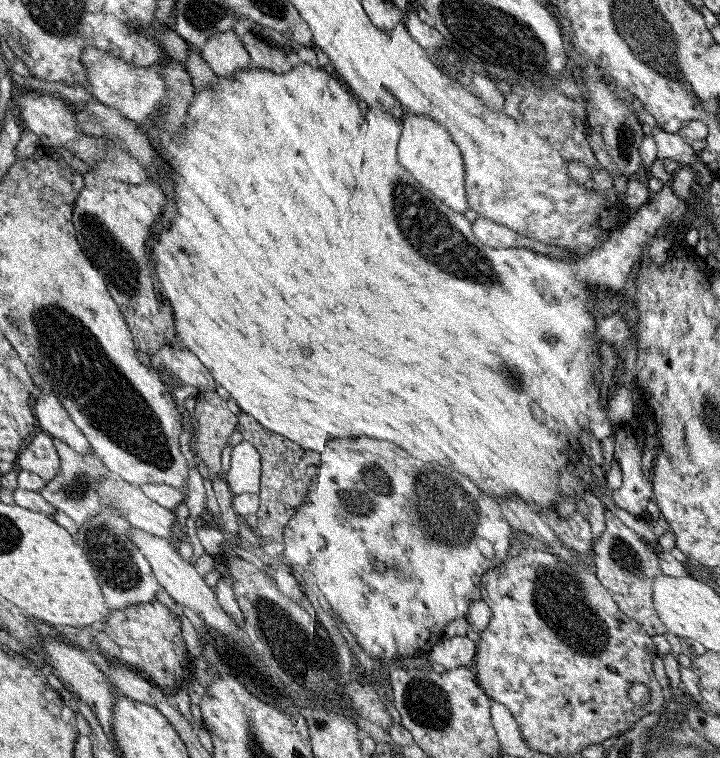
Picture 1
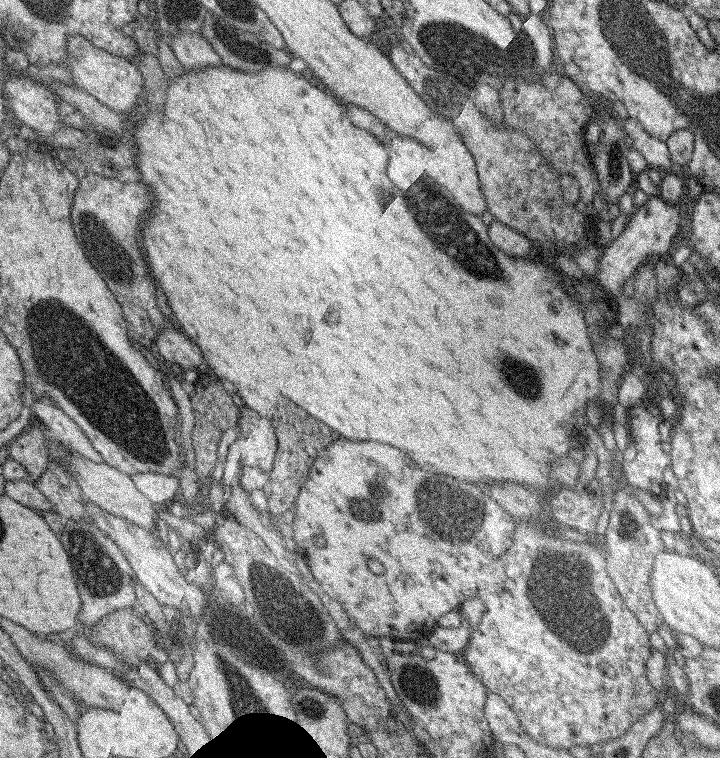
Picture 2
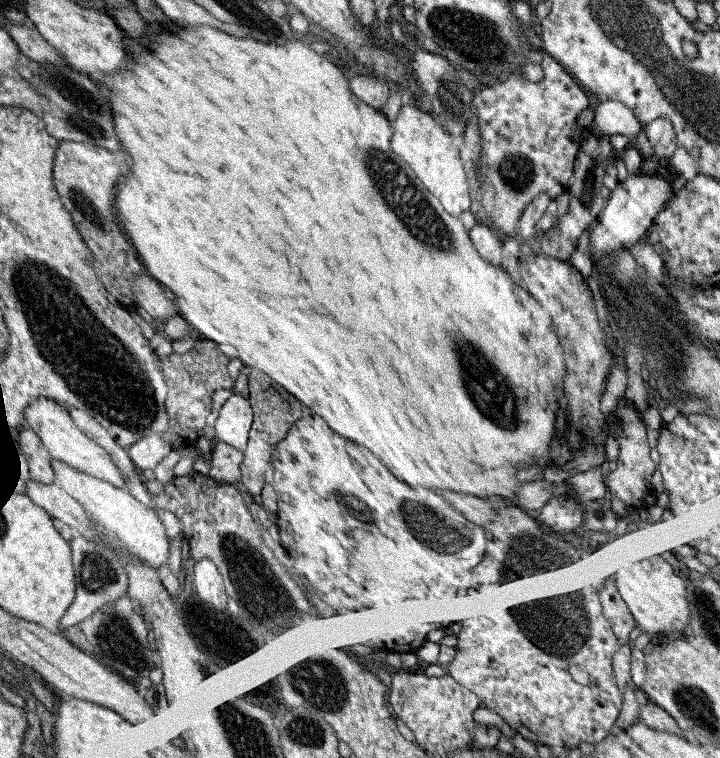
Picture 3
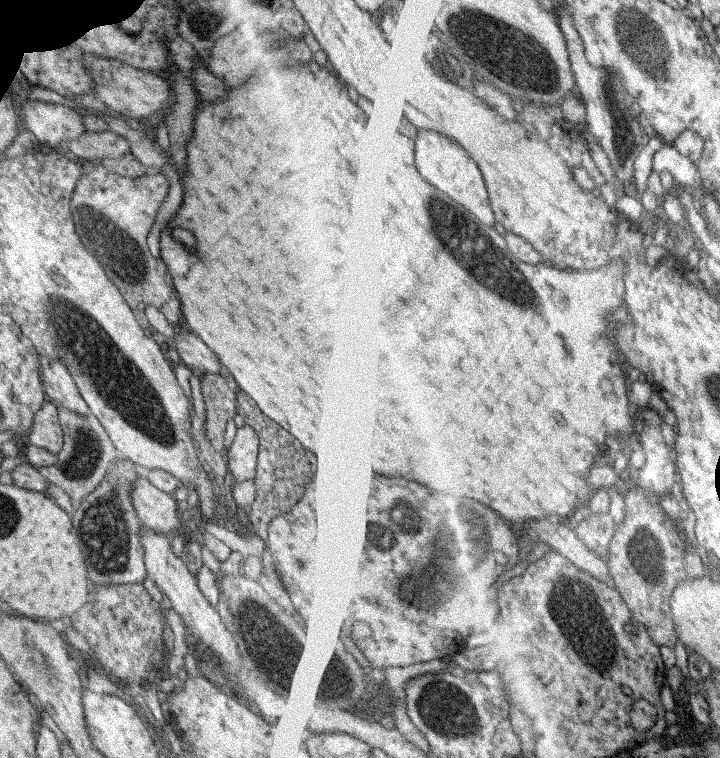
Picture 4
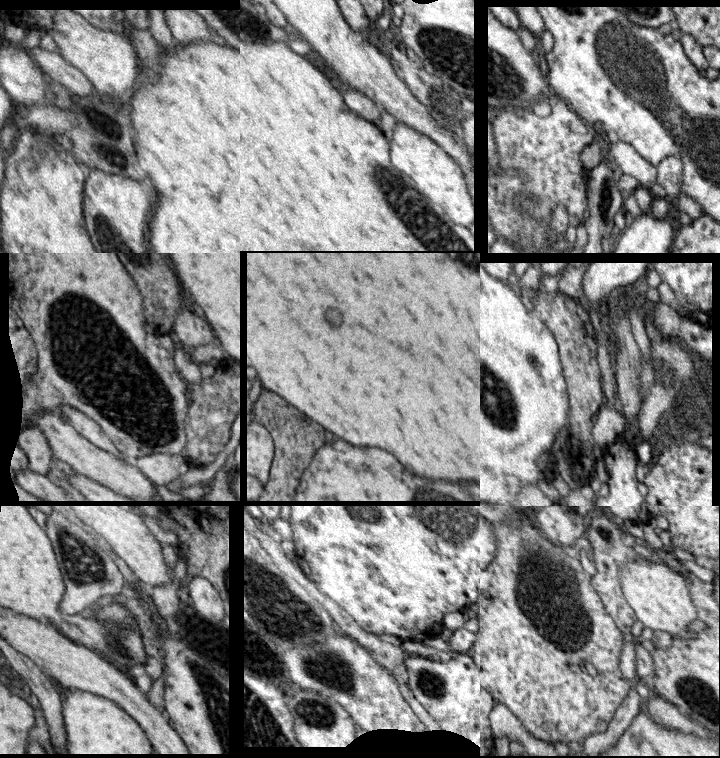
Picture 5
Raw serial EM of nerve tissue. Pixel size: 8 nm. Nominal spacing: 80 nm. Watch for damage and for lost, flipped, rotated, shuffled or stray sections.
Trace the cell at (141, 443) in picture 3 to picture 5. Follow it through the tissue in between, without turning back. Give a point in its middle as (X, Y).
(164, 469)

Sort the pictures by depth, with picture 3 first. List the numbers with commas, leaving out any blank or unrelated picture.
3, 5, 2, 1, 4

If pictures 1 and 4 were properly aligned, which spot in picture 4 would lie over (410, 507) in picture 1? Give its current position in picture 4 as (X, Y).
(431, 540)

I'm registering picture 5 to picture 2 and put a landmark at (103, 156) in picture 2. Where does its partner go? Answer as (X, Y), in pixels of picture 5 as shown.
(112, 148)

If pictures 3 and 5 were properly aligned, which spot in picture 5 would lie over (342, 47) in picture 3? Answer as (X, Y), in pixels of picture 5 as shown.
(321, 46)

